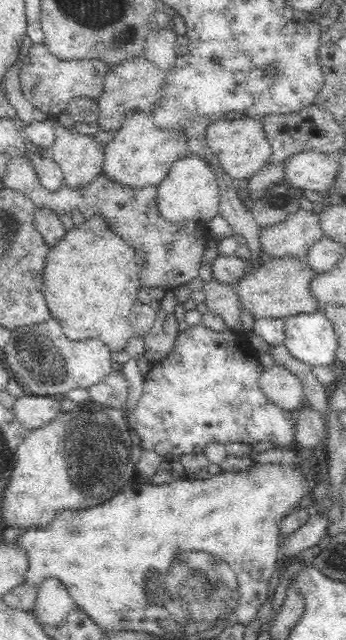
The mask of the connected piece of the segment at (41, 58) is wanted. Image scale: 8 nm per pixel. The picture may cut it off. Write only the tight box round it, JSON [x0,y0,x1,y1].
[20,44,109,117]

